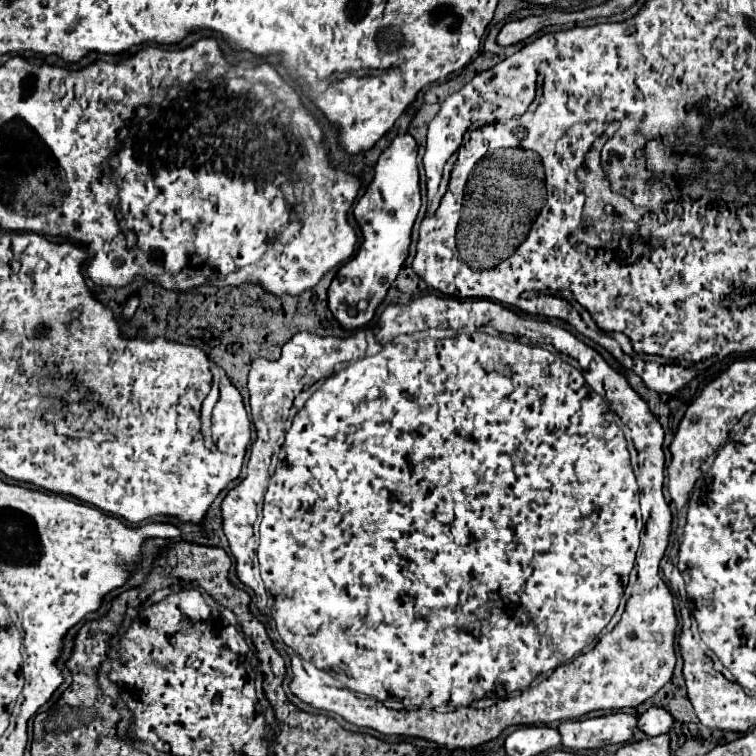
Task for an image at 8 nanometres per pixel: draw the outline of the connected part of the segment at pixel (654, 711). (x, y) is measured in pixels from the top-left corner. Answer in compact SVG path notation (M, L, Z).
M649 708L647 712L641 714L641 720L637 718L637 728L639 728L641 732L645 732L647 736L667 734L671 724L673 724L671 714L665 712L665 710L661 710L661 708Z

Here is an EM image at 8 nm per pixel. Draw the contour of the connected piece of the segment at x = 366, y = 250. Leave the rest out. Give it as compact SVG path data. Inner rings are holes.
M397 136L379 156L375 174L365 194L357 200L353 216L361 228L361 244L357 254L345 262L337 280L333 280L328 291L328 306L342 326L365 326L372 320L375 308L385 298L393 280L397 278L409 250L411 228L421 208L419 174L417 174L417 144L413 136ZM341 278L345 280L341 280ZM352 307L355 312L349 312Z

